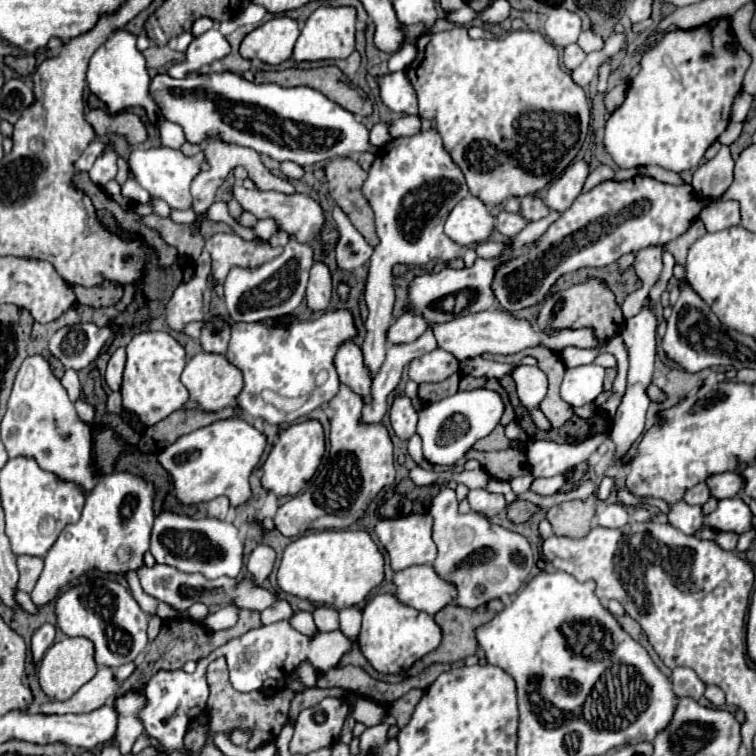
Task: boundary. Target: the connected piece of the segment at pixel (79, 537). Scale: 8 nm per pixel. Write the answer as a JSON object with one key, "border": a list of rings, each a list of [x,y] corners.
{"border":[[[116,472],[102,476],[88,492],[80,520],[68,524],[48,550],[44,570],[30,594],[32,602],[36,606],[50,604],[62,586],[86,574],[88,570],[100,570],[118,576],[138,572],[144,566],[144,554],[150,544],[150,530],[154,522],[152,496],[154,486],[134,474]]]}

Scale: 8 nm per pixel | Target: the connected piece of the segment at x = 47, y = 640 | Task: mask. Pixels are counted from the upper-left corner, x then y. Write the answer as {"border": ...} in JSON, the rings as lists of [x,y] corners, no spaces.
{"border":[[[44,624],[34,636],[32,636],[32,656],[34,662],[40,662],[40,658],[44,656],[44,652],[48,650],[48,646],[52,646],[56,636],[56,626],[54,624]]]}

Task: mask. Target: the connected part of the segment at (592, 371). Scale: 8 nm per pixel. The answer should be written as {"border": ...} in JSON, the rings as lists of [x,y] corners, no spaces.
{"border":[[[588,364],[588,366],[566,368],[560,396],[574,408],[592,404],[596,400],[596,396],[602,392],[602,382],[604,382],[602,366]]]}

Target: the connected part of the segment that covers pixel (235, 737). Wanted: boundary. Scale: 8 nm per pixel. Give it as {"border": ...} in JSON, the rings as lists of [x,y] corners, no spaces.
{"border":[[[234,728],[230,734],[228,734],[228,740],[236,746],[244,746],[248,744],[248,740],[252,738],[252,732],[250,730],[244,730],[244,728]]]}

